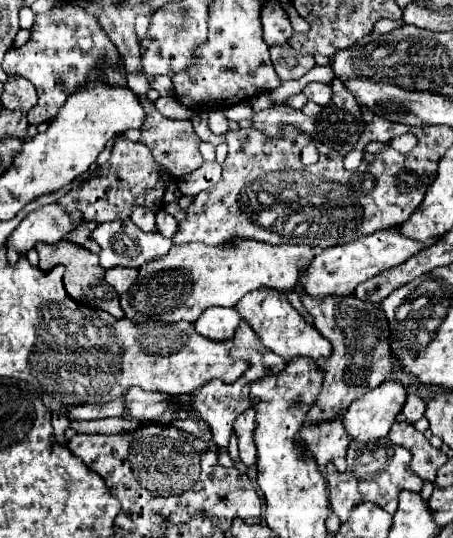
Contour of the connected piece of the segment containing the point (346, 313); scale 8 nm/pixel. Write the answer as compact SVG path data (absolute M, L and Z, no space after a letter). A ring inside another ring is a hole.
M296 289L300 295L304 307L314 317L314 327L332 343L332 357L320 359L320 367L324 367L324 381L322 389L312 403L312 409L308 411L308 417L304 419L304 425L314 423L328 423L336 415L344 413L348 405L380 385L392 371L394 371L394 359L390 353L390 333L388 333L388 321L384 317L384 311L380 305L360 301L358 297L326 297L326 299L314 299L306 295L302 289Z

